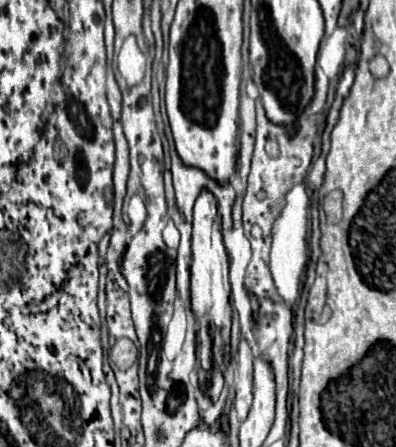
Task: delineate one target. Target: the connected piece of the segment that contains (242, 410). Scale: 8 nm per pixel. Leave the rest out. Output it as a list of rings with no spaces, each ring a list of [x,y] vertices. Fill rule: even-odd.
[[[241,339],[239,355],[237,355],[239,367],[237,367],[237,397],[235,397],[235,411],[239,421],[245,421],[251,401],[253,401],[253,353],[247,341]],[[249,357],[249,359],[247,359]]]

